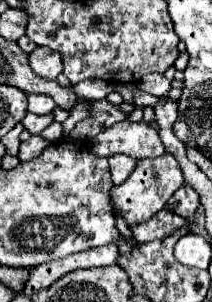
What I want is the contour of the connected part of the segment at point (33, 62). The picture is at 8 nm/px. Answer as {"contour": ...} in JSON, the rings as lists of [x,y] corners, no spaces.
{"contour":[[[35,47],[33,53],[29,53],[29,65],[33,71],[45,79],[57,79],[57,75],[63,71],[61,55],[57,51],[49,51],[45,47]]]}

